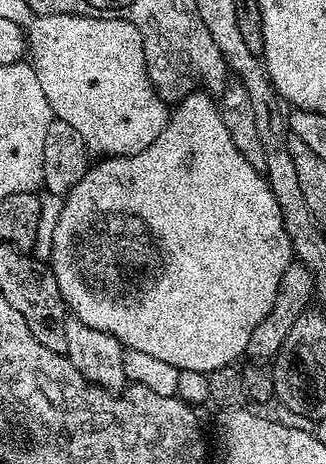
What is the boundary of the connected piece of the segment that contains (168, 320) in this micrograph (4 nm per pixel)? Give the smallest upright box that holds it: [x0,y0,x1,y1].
[48,89,294,373]

